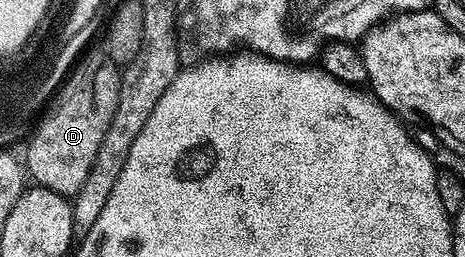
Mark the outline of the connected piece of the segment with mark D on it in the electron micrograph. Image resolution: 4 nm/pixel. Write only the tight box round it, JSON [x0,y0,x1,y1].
[26,50,121,198]

